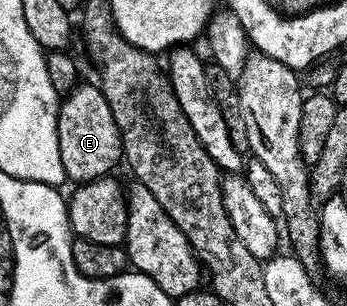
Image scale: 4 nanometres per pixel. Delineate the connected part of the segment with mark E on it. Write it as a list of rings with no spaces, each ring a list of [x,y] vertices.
[[[81,81],[72,91],[59,99],[56,107],[56,127],[58,128],[58,152],[62,152],[62,168],[69,183],[92,182],[113,173],[116,165],[121,165],[124,149],[114,124],[114,112],[100,91],[99,85]]]

